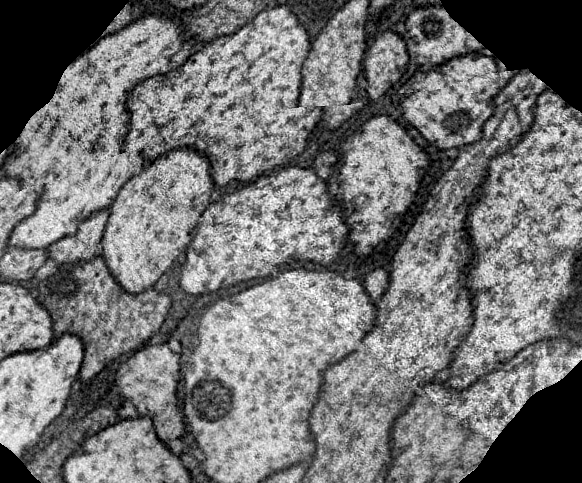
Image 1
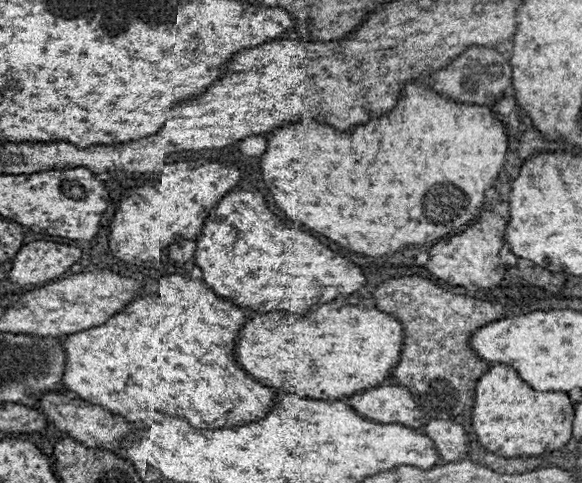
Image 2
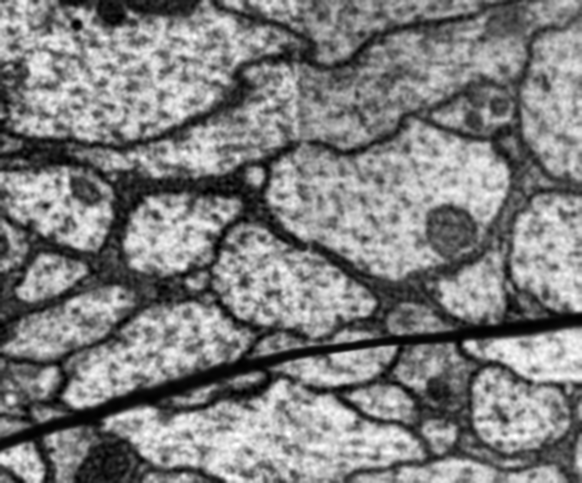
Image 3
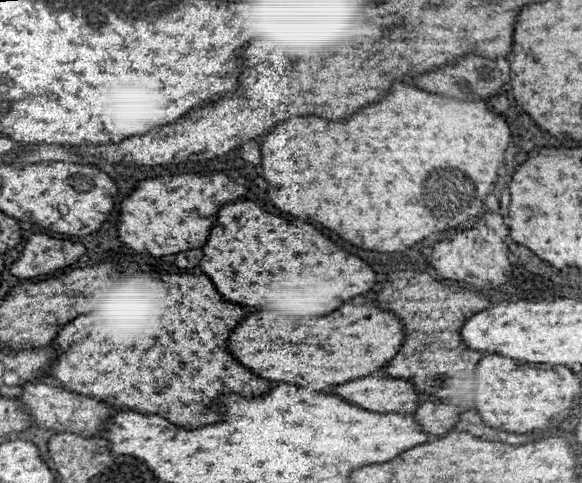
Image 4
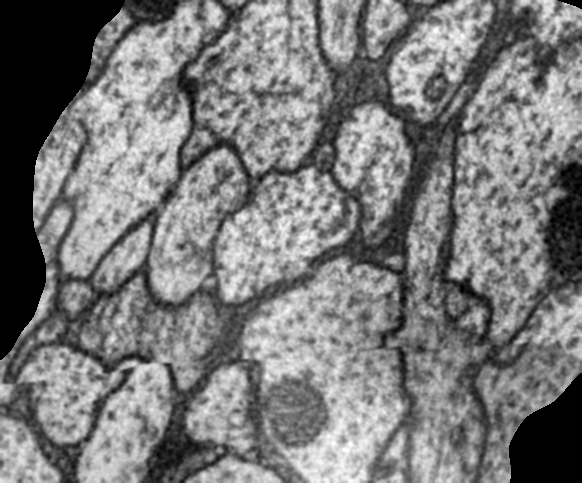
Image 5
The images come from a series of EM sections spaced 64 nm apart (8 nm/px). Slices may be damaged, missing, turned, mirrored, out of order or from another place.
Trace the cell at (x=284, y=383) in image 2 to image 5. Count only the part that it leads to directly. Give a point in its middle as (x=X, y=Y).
(x=180, y=253)

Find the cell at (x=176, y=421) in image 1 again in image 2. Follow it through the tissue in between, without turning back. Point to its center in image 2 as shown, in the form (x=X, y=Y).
(x=470, y=260)

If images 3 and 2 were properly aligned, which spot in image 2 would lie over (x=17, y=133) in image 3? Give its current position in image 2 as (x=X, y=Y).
(x=10, y=141)

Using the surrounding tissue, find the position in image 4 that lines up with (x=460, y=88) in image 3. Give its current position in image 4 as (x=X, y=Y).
(x=448, y=51)

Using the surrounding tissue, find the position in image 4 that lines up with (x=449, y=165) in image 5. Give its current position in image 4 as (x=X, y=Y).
(x=142, y=141)

